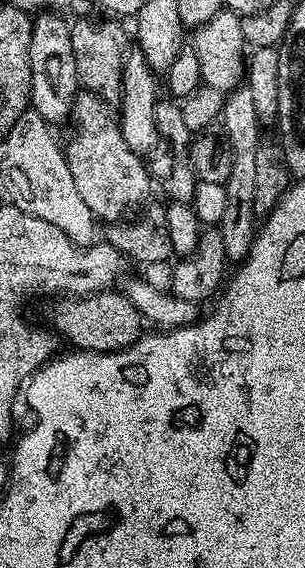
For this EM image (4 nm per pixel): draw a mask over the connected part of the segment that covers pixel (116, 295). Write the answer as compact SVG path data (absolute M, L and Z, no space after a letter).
M118 290L94 292L90 296L64 298L54 310L54 328L63 341L75 344L78 348L87 348L90 354L95 352L120 351L121 348L132 348L143 335L144 319L129 298Z

